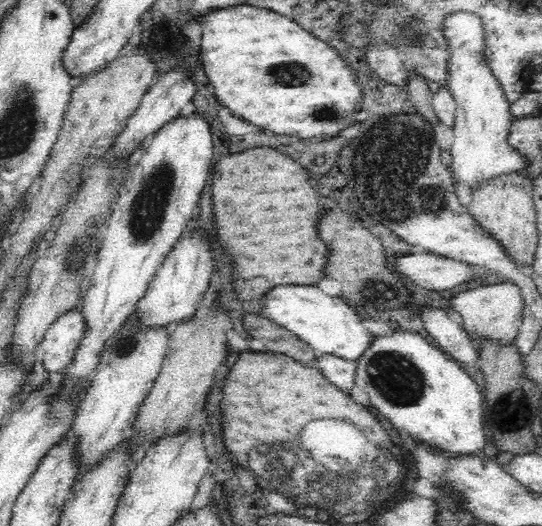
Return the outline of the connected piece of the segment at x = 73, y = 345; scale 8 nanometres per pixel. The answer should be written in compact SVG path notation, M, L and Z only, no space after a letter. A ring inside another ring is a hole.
M65 310L46 329L40 345L43 349L42 364L48 373L63 371L75 357L87 333L87 320L83 310Z

